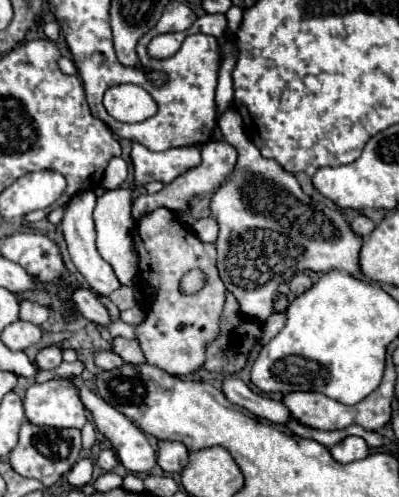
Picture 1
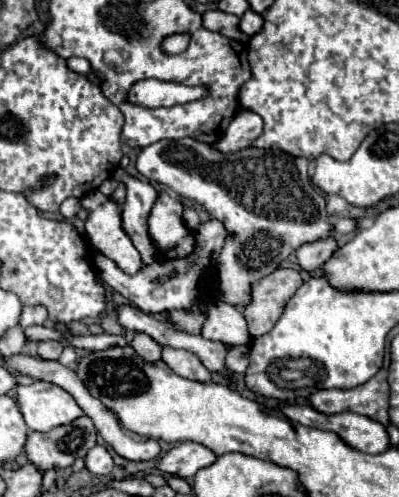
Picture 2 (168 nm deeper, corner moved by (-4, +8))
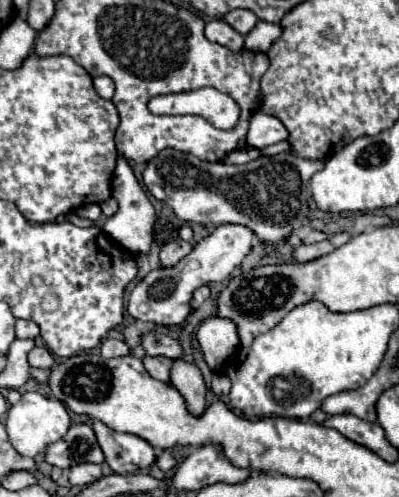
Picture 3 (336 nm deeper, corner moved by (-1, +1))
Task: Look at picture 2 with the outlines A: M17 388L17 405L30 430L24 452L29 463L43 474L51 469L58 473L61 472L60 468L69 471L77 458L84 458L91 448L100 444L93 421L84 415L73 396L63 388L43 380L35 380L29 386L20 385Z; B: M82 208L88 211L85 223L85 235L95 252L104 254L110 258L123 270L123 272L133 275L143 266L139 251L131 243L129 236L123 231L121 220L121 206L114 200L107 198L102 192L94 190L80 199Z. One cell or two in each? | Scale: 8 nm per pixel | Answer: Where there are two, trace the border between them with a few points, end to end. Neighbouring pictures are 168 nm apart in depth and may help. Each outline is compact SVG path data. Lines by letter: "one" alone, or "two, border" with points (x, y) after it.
A: two, border (84, 415), (79, 415), (69, 423), (58, 425), (48, 431), (30, 431)
B: one

